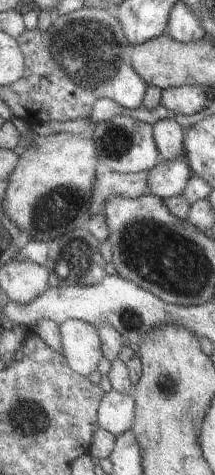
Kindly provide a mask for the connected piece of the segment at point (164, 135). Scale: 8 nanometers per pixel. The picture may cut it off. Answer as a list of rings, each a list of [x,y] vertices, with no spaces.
[[[176,119],[158,120],[152,125],[152,136],[160,158],[174,160],[182,157],[184,128]]]

